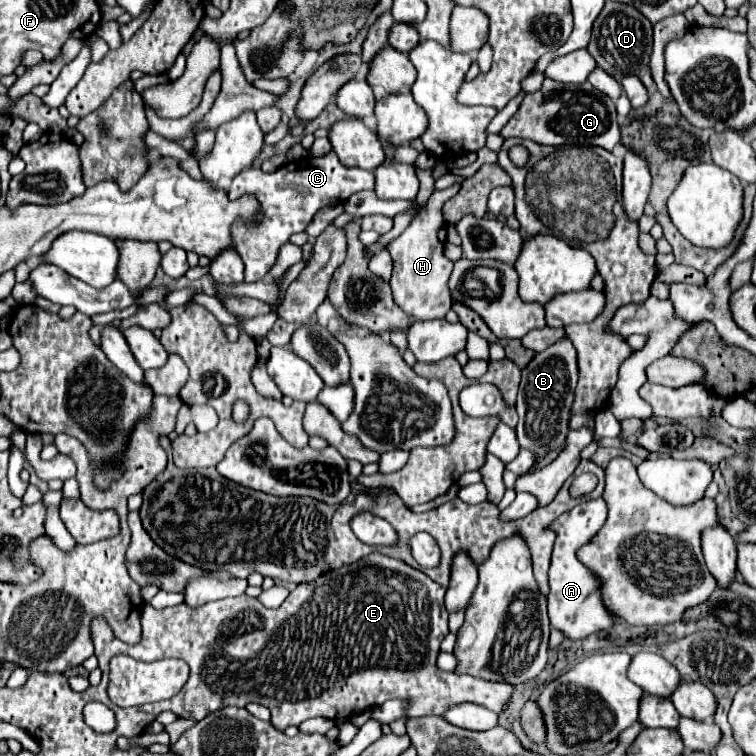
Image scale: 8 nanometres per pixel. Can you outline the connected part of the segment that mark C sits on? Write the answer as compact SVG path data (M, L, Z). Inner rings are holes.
M329 152L327 156L321 158L309 156L297 162L299 164L289 162L271 174L263 172L261 168L243 170L233 178L227 190L229 200L237 200L245 194L251 194L259 202L259 212L251 220L235 220L231 228L233 246L245 264L245 282L263 280L269 268L275 264L279 248L285 242L289 242L291 234L305 230L307 224L317 214L317 210L331 204L341 204L355 192L373 190L375 184L373 172L343 166L337 160L335 152Z

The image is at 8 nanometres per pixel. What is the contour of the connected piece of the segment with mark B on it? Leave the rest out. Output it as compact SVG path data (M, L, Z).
M561 338L551 344L547 350L533 356L533 360L523 368L519 396L517 396L517 440L523 448L533 450L537 460L541 460L547 450L557 448L565 442L569 432L569 418L571 418L571 404L573 392L577 386L577 352L571 340Z

